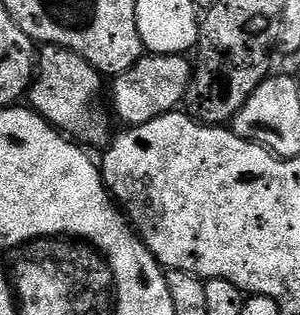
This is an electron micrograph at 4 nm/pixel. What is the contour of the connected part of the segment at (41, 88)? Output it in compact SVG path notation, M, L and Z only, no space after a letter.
M46 45L36 55L36 74L28 92L28 103L51 127L73 137L79 144L105 144L111 138L111 116L106 116L98 104L101 81L99 72L91 63L84 61L84 57L63 47Z

